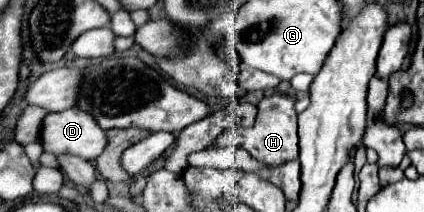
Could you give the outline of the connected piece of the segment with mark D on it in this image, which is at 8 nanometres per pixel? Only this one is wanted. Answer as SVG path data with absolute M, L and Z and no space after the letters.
M68 108L62 112L52 112L44 118L40 142L44 150L52 154L64 152L86 160L96 160L108 146L108 136L92 114L78 108Z

